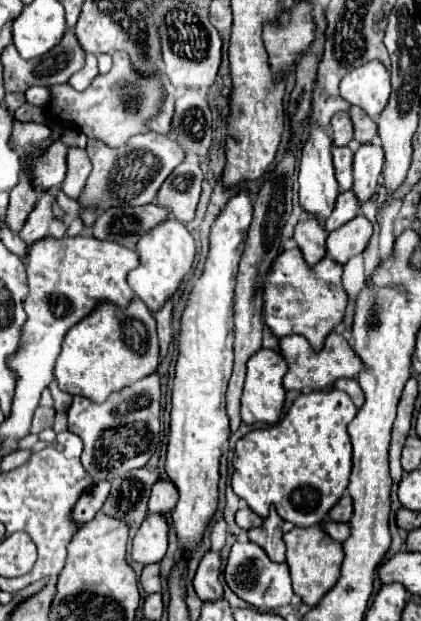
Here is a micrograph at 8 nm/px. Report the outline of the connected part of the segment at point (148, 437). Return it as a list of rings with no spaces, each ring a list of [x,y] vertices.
[[[153,373],[141,381],[125,387],[123,391],[111,393],[109,399],[103,401],[101,405],[91,403],[89,399],[79,397],[79,395],[75,395],[71,399],[71,407],[67,413],[67,431],[71,431],[83,439],[85,447],[81,453],[81,463],[95,481],[111,481],[131,469],[139,469],[139,467],[147,465],[147,461],[155,453],[155,449],[159,445],[159,437],[161,437],[161,403],[159,401],[161,401],[159,373]]]

